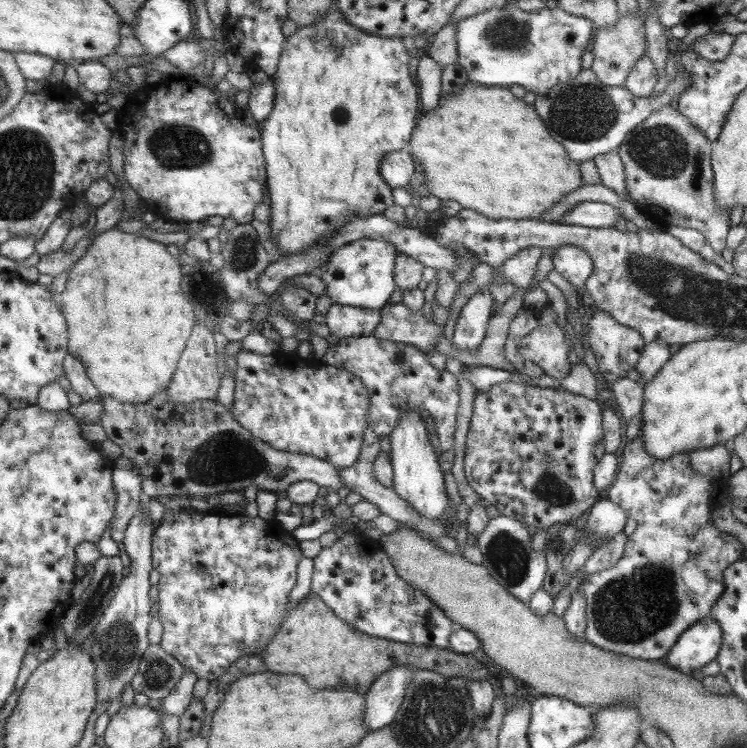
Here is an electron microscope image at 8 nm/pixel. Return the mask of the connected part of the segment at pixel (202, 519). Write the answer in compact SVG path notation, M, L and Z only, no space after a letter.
M194 508L165 509L158 523L154 526L151 534L150 553L153 570L159 574L158 583L158 604L157 617L161 625L161 640L158 645L169 653L185 671L190 670L197 679L212 681L219 679L232 663L235 663L240 656L253 655L253 652L261 652L267 642L271 641L276 631L280 629L280 624L284 622L287 614L287 604L289 604L289 592L295 584L297 578L297 562L301 558L297 540L291 538L289 532L282 530L280 524L273 518L263 520L258 516L251 518L245 514L225 515L208 511L206 513Z

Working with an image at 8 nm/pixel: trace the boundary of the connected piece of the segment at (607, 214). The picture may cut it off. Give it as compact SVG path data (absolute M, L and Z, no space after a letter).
M581 202L575 204L561 218L560 227L570 225L585 228L613 227L619 214L616 208L601 202Z

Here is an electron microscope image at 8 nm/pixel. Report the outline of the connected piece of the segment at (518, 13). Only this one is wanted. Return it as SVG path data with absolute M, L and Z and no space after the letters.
M516 5L490 8L464 18L456 26L456 63L467 72L468 80L486 87L522 86L535 95L545 94L554 84L567 82L579 72L579 54L594 34L585 17L573 16L558 6L537 12L523 12Z

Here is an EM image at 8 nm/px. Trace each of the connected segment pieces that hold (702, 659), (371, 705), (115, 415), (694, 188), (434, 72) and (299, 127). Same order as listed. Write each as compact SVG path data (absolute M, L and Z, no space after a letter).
M711 615L697 624L687 627L666 655L664 664L693 676L693 670L700 670L711 660L715 660L722 646L720 624Z
M395 666L381 674L365 694L365 726L368 732L379 730L392 721L400 702L404 686L409 682L413 669Z
M165 391L158 392L152 399L137 405L106 396L103 400L100 426L104 428L108 439L121 449L123 458L129 458L129 462L137 466L145 498L169 496L191 499L196 494L207 496L224 492L234 492L237 495L237 490L252 485L258 490L281 494L291 484L305 480L333 491L343 487L340 486L339 470L332 465L311 455L285 452L255 440L218 402L201 400L189 404L171 404L165 394Z
M675 105L662 106L652 112L643 122L632 128L617 147L616 153L624 167L624 192L629 201L662 228L677 226L679 228L698 230L709 243L715 254L720 254L726 247L729 226L728 211L717 206L712 192L711 142L689 121Z
M424 55L419 58L415 78L420 84L420 99L422 108L425 110L435 108L435 104L439 100L441 75L442 68L435 60Z
M332 4L328 11L315 22L297 27L297 30L286 37L283 47L281 47L280 62L277 64L277 70L269 76L275 88L275 99L273 99L272 112L268 118L259 124L261 148L264 153L266 164L267 194L269 196L269 205L271 206L269 214L270 235L280 248L283 256L292 255L309 245L324 243L326 238L341 227L345 226L353 217L368 217L379 214L388 206L391 206L391 194L389 194L388 184L385 184L380 175L380 158L388 152L404 149L409 142L409 136L412 136L411 130L415 124L417 116L417 88L413 86L407 70L407 60L409 54L403 46L401 37L390 36L380 37L369 35L358 29L355 25L349 24L342 12Z

